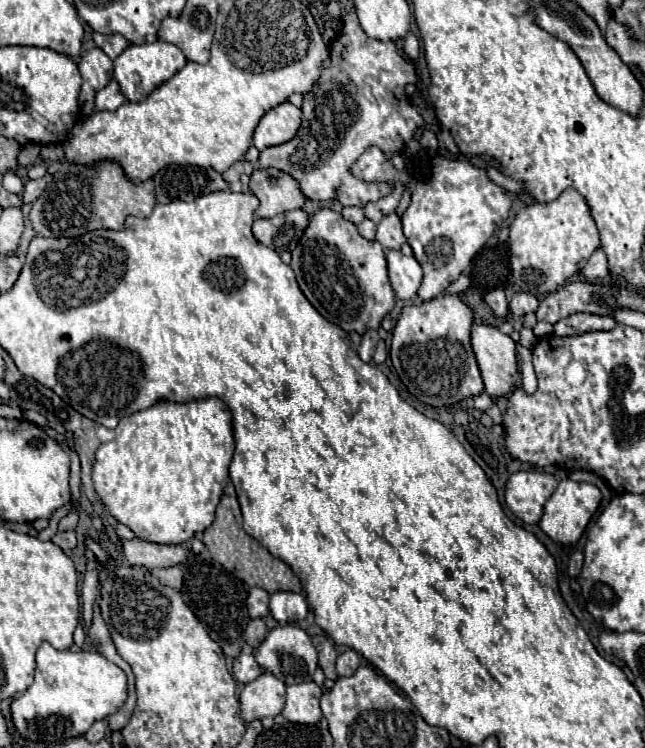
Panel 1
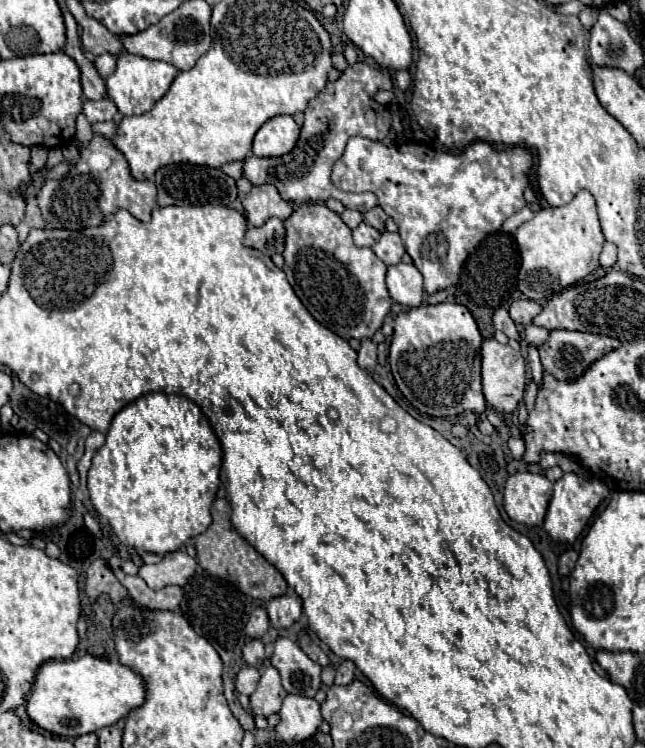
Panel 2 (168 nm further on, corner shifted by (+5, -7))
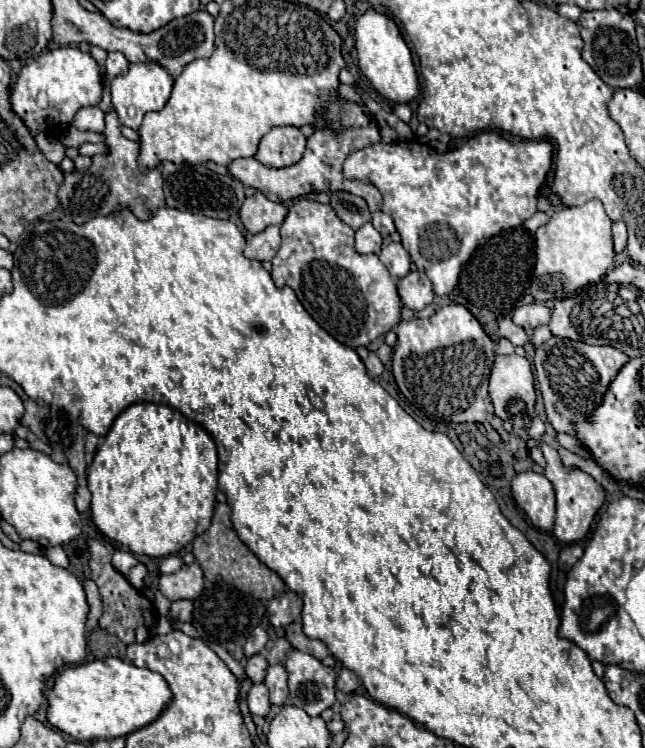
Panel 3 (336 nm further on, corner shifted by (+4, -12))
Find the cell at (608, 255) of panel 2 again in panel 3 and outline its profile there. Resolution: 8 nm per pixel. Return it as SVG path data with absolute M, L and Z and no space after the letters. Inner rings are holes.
M613 222L613 242L615 242L615 252L623 252L627 246L627 226L625 222Z

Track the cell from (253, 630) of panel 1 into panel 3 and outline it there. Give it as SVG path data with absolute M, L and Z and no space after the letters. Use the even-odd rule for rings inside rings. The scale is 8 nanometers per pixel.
M255 654L255 656L251 656L249 660L247 660L247 664L245 664L245 674L249 676L249 680L253 682L253 684L259 684L259 682L263 682L263 678L265 678L265 672L267 672L267 660L261 656L261 654Z

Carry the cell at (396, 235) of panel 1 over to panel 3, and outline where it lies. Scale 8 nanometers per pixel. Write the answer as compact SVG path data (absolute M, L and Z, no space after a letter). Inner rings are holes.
M391 242L389 246L381 248L379 260L387 266L387 270L391 272L393 278L403 278L403 276L409 274L411 260L409 260L407 250L399 242Z

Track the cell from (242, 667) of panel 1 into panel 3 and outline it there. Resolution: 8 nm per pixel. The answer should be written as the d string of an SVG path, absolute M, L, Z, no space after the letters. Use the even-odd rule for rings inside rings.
M253 684L249 694L247 694L247 706L253 716L267 716L271 710L269 704L269 690L265 684Z

